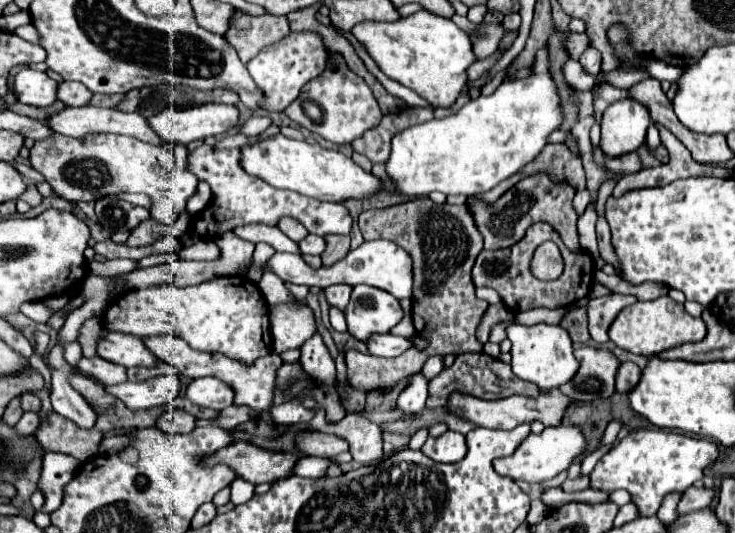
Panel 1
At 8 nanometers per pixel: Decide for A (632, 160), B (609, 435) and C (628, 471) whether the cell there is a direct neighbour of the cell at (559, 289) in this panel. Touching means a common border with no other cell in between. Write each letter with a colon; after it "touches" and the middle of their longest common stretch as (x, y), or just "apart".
A: apart
B: apart
C: apart

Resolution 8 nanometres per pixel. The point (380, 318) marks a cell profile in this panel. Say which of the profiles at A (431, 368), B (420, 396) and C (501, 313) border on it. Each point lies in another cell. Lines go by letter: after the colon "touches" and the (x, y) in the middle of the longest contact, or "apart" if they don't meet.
A: apart
B: apart
C: apart

